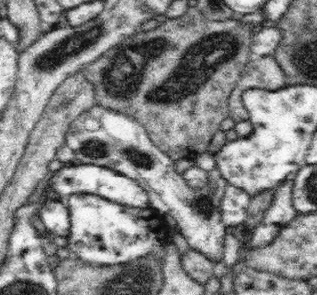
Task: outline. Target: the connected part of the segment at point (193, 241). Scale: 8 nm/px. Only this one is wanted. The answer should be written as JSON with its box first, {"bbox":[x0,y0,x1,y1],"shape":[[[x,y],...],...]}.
{"bbox":[65,104,229,262],"shape":[[[98,104],[72,121],[65,144],[76,153],[74,162],[105,166],[133,178],[148,193],[151,208],[162,215],[173,216],[177,230],[187,239],[191,249],[205,254],[214,262],[223,259],[223,241],[229,229],[221,222],[220,205],[228,181],[222,178],[216,166],[207,172],[209,179],[205,187],[191,189],[184,177],[175,171],[174,160],[149,137],[144,124]]]}

